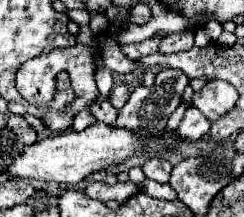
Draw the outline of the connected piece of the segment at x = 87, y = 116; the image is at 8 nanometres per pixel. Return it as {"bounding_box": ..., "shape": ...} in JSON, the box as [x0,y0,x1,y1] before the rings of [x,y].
{"bounding_box":[73,105,95,131],"shape":[[[87,105],[83,111],[79,111],[77,115],[75,115],[75,119],[73,119],[73,129],[75,131],[83,131],[85,127],[89,127],[91,123],[95,123],[95,119],[91,117],[91,105]]]}

